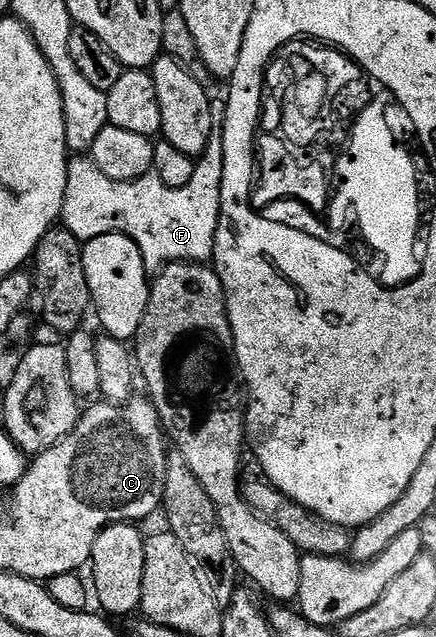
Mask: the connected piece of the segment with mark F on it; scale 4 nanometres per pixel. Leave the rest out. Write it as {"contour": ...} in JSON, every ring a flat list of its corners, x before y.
{"contour":[[214,124,212,127,212,135,210,136,210,142,206,148,205,153,202,154,200,160,195,164,194,174,190,182,184,187,179,189,173,189,163,183,158,174,151,171,145,173,143,177,137,177,135,181,117,181,112,179,108,175,104,175,104,171,100,171,100,167,96,167,96,163,89,156,83,155,83,157,75,156,71,160,68,167,68,187,66,188,66,194,64,195,64,207,62,208,62,215,60,218,61,224,78,239,80,242,88,242,92,239,96,239,100,235,105,233,123,233,125,237,131,237,131,239,140,247,147,266,165,267,176,261,193,261,195,263,206,263,214,256,214,240,216,239,216,231,218,230,218,220,220,219,220,187,222,186,222,176,224,175,224,143,222,142,222,127,221,124]]}

